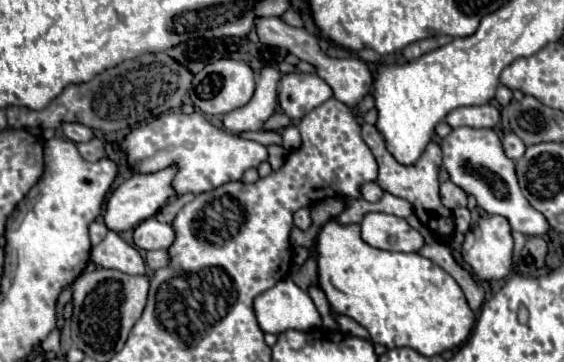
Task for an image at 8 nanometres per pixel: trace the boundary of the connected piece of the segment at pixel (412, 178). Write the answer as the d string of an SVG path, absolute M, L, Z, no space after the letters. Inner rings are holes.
M362 124L362 138L370 146L370 150L372 150L374 158L376 158L376 162L380 166L380 174L378 174L376 182L382 186L382 190L412 202L416 216L422 218L438 238L448 240L452 236L454 222L452 222L452 212L442 206L440 196L438 196L438 172L440 172L440 162L442 162L440 146L436 142L430 142L428 148L424 150L424 156L420 156L420 160L416 164L404 166L404 164L396 162L396 158L388 152L388 148L384 144L384 138L380 136L378 128L374 128L372 124Z

